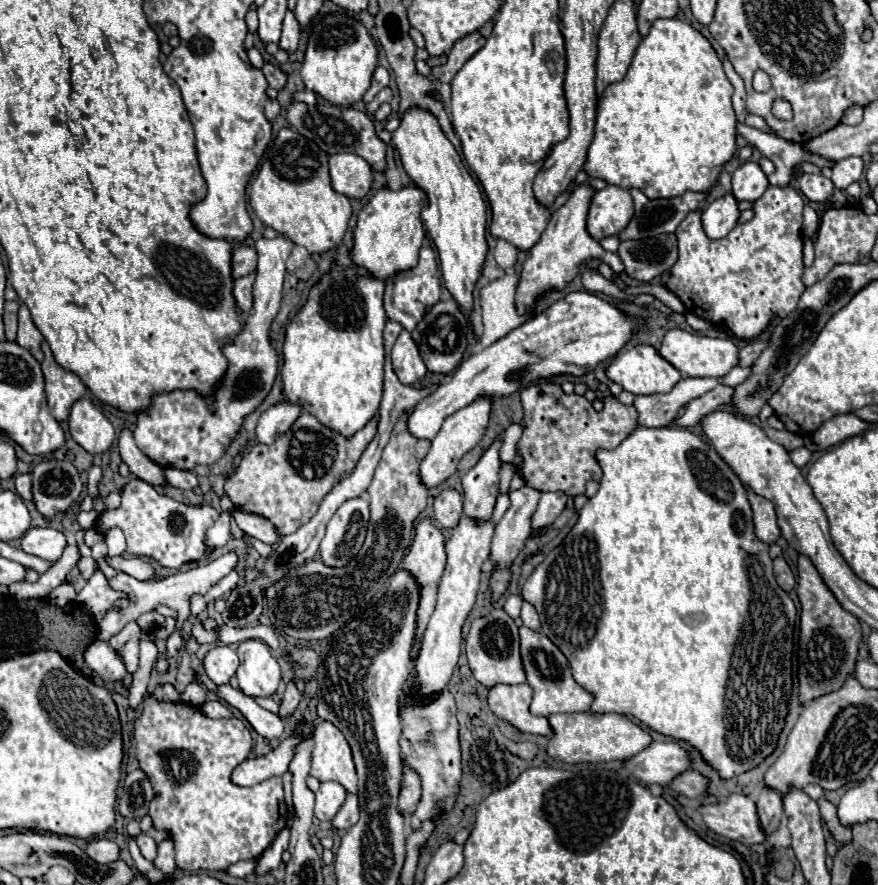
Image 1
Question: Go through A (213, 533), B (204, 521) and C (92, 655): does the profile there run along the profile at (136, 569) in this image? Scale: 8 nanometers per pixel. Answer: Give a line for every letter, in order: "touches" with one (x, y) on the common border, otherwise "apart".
A: apart
B: touches (137, 556)
C: apart

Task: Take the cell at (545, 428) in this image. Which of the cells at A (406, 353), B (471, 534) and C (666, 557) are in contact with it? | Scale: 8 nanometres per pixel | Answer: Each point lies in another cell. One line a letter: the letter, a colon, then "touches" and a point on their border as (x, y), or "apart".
A: apart
B: apart
C: touches (609, 449)

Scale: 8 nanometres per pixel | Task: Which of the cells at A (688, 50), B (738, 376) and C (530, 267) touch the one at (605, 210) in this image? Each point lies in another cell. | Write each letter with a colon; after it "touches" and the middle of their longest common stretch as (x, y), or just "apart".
A: touches (618, 185)
B: apart
C: touches (587, 217)

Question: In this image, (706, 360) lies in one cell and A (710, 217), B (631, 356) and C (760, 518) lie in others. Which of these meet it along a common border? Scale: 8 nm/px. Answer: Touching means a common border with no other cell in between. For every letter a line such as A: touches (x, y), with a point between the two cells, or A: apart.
A: apart
B: touches (669, 362)
C: apart

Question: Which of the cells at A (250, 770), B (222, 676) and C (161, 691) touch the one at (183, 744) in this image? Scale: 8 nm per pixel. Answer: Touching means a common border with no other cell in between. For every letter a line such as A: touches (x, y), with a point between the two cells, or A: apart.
A: touches (248, 786)
B: apart
C: touches (164, 700)

